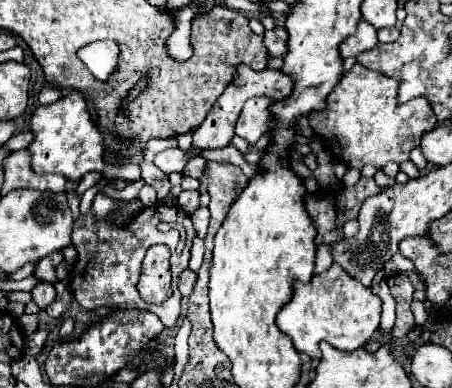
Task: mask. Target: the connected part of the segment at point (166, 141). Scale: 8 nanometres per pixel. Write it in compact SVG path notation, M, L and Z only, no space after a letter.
M176 137L170 138L152 138L146 142L143 150L143 161L150 162L154 160L156 154L165 150L166 148L174 148L178 146L178 141Z

